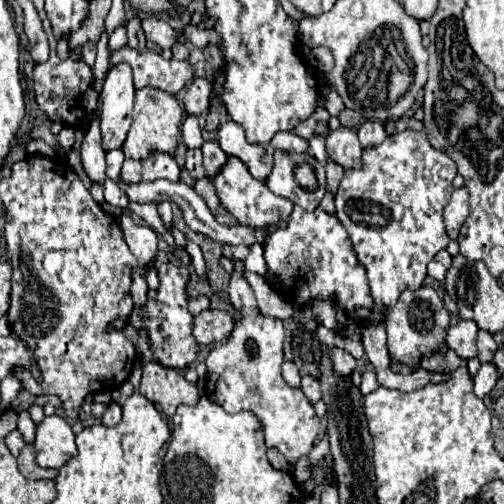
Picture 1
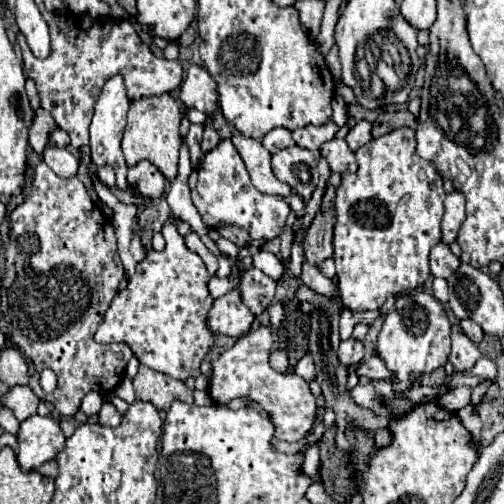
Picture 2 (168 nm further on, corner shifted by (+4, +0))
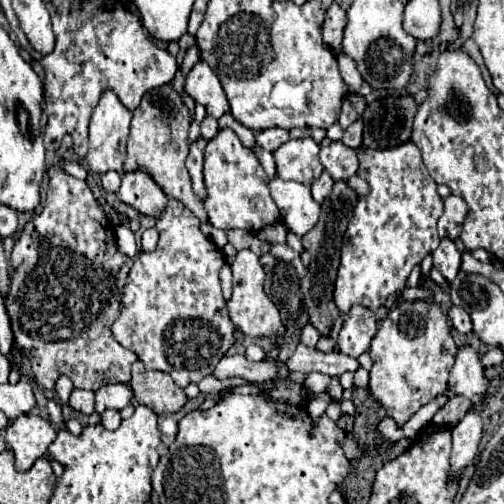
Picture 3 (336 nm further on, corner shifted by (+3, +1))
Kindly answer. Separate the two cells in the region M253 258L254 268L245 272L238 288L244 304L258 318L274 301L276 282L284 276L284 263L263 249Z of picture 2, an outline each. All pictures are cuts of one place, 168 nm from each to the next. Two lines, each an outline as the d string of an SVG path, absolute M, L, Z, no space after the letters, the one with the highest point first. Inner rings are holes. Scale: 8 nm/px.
M261 250L256 254L253 254L254 267L258 270L262 270L264 274L273 278L273 280L279 281L284 276L284 263L281 263L275 255L267 250Z
M254 267L252 270L245 272L239 290L242 293L244 304L249 307L258 318L262 312L268 310L269 306L274 301L273 297L276 294L276 280L264 274L262 270Z

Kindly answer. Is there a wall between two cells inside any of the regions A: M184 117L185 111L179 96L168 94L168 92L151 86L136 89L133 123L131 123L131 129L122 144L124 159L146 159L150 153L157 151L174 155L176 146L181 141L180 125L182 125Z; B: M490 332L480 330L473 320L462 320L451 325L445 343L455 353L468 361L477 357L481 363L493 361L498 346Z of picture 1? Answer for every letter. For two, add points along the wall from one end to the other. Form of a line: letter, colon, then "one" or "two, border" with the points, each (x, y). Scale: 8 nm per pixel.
A: one
B: two, border (480, 330), (476, 335), (475, 341), (477, 356)

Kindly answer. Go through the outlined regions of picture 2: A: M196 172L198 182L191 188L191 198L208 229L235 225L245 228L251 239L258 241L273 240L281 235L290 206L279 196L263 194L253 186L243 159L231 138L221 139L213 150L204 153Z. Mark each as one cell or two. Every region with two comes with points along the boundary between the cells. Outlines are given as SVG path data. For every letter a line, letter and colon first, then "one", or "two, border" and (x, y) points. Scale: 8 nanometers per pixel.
A: one

